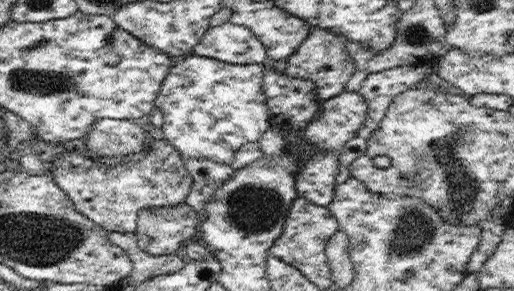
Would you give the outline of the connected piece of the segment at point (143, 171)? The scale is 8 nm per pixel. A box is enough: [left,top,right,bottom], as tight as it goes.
[53,140,193,232]

